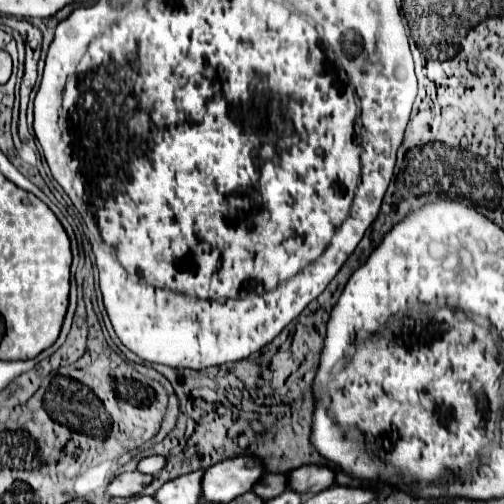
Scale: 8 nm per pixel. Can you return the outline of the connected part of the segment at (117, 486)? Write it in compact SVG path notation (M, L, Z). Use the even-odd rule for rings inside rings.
M126 471L126 473L120 473L116 475L110 485L106 487L106 493L110 497L134 497L138 495L148 483L152 481L150 475L140 475L136 471Z

